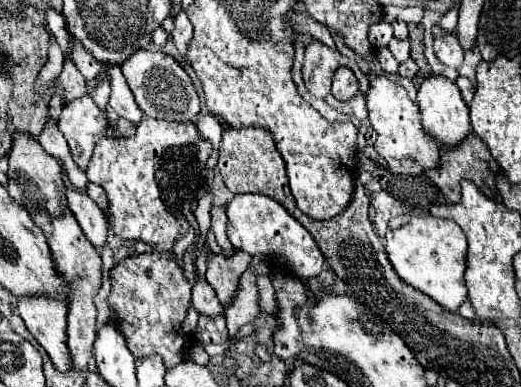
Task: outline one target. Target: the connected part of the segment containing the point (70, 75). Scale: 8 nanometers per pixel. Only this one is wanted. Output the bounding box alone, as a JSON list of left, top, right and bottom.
[58,62,86,102]

